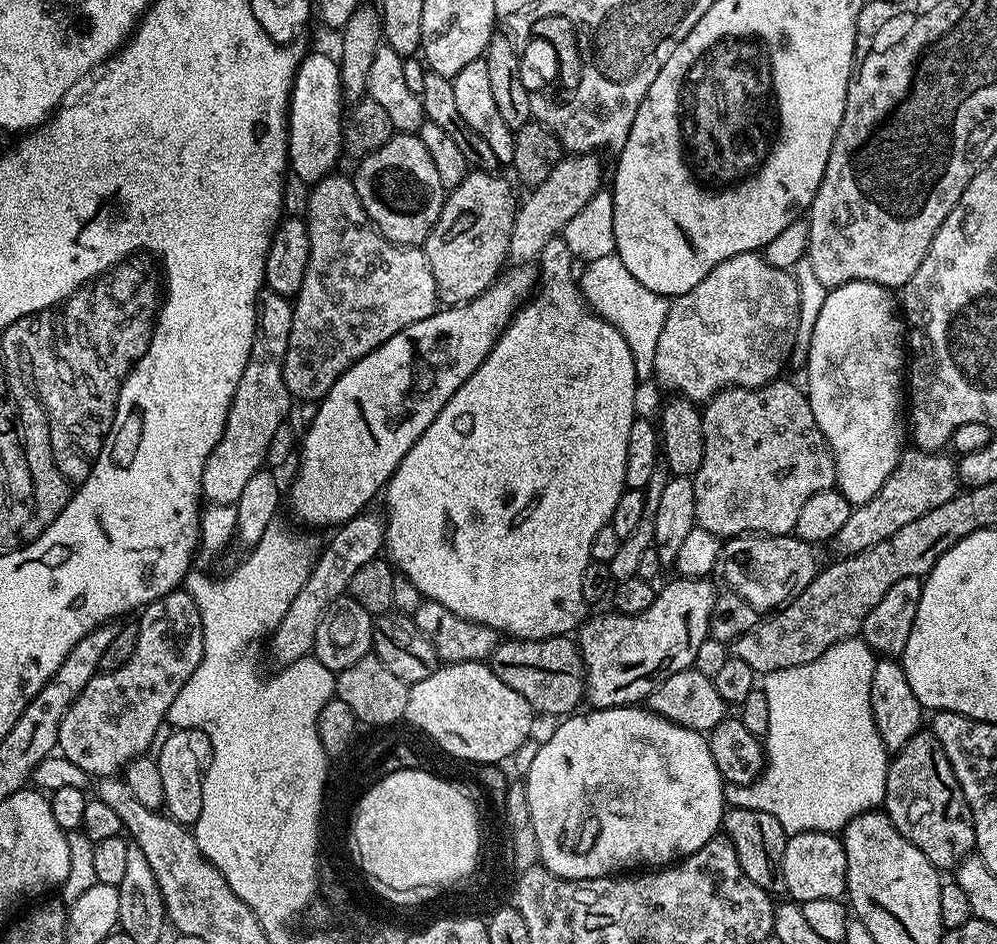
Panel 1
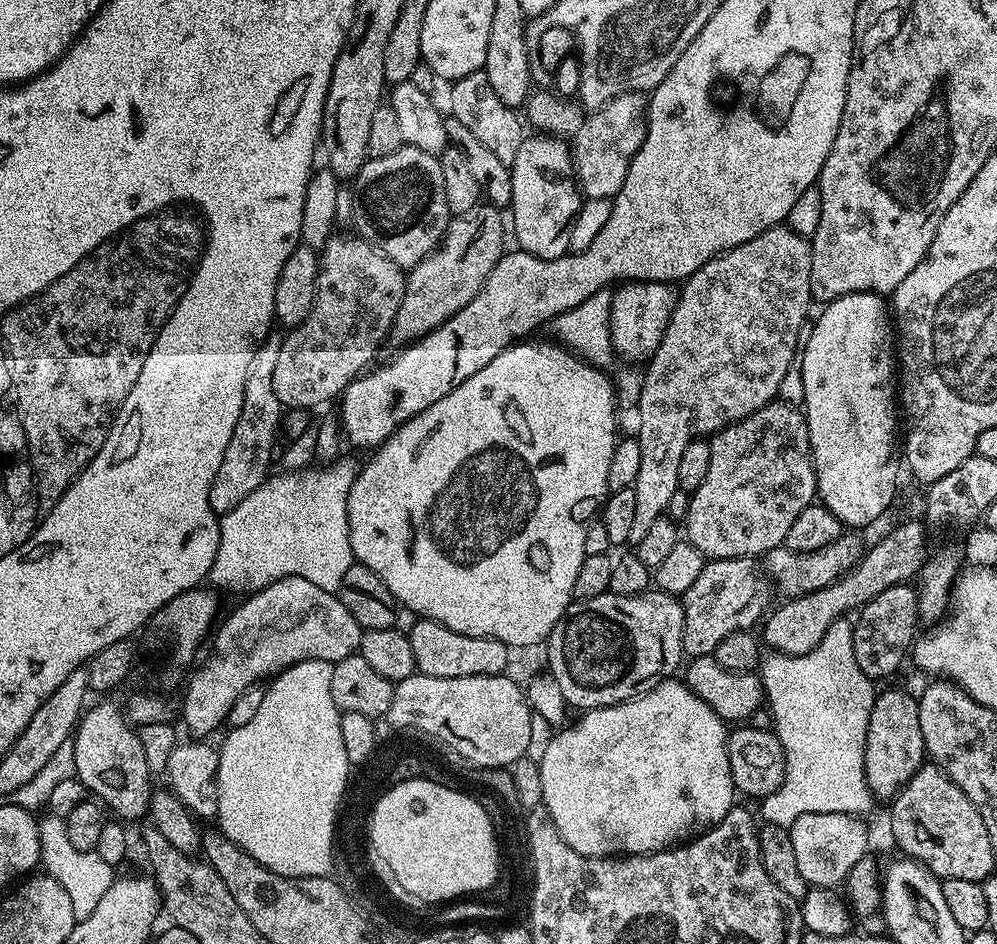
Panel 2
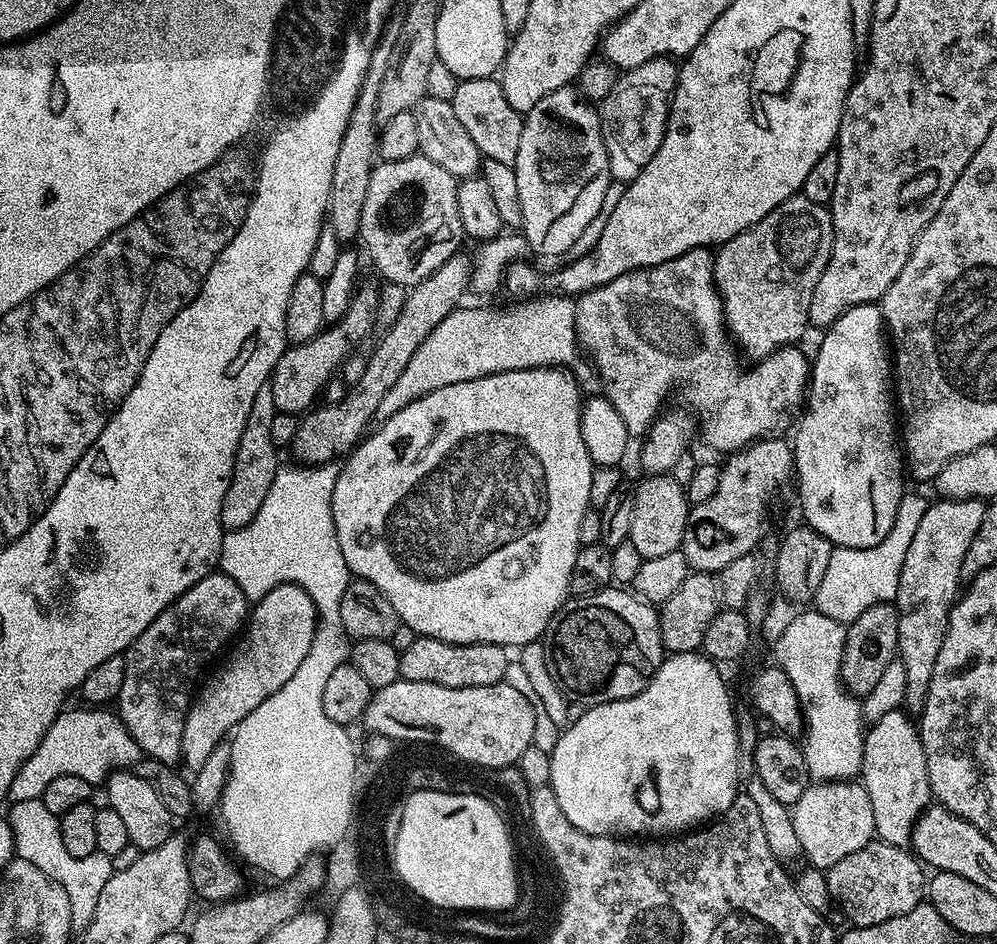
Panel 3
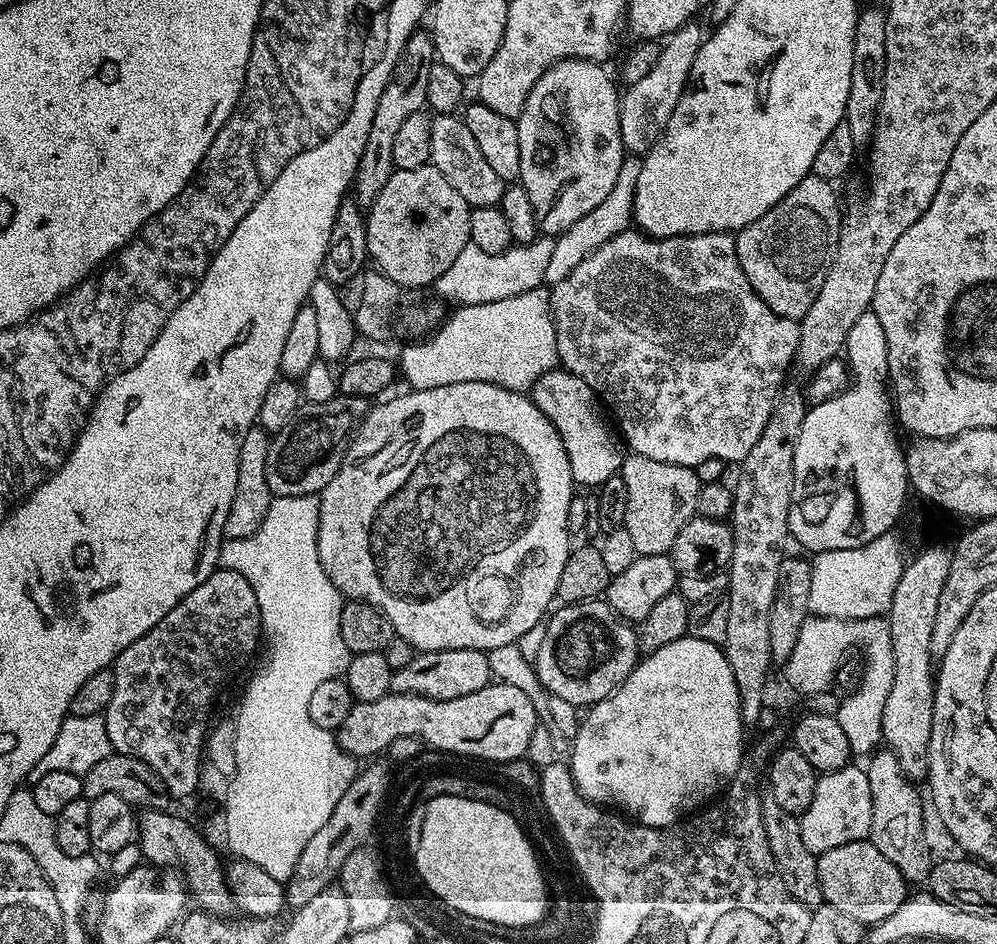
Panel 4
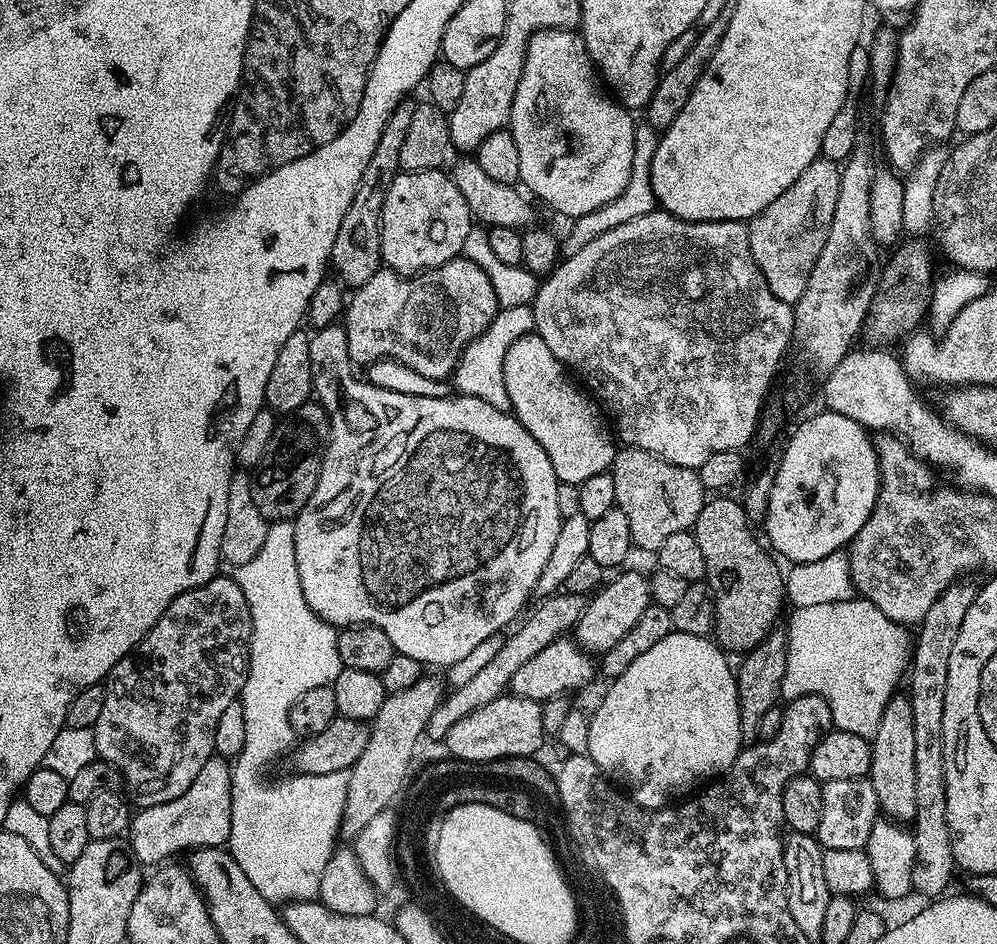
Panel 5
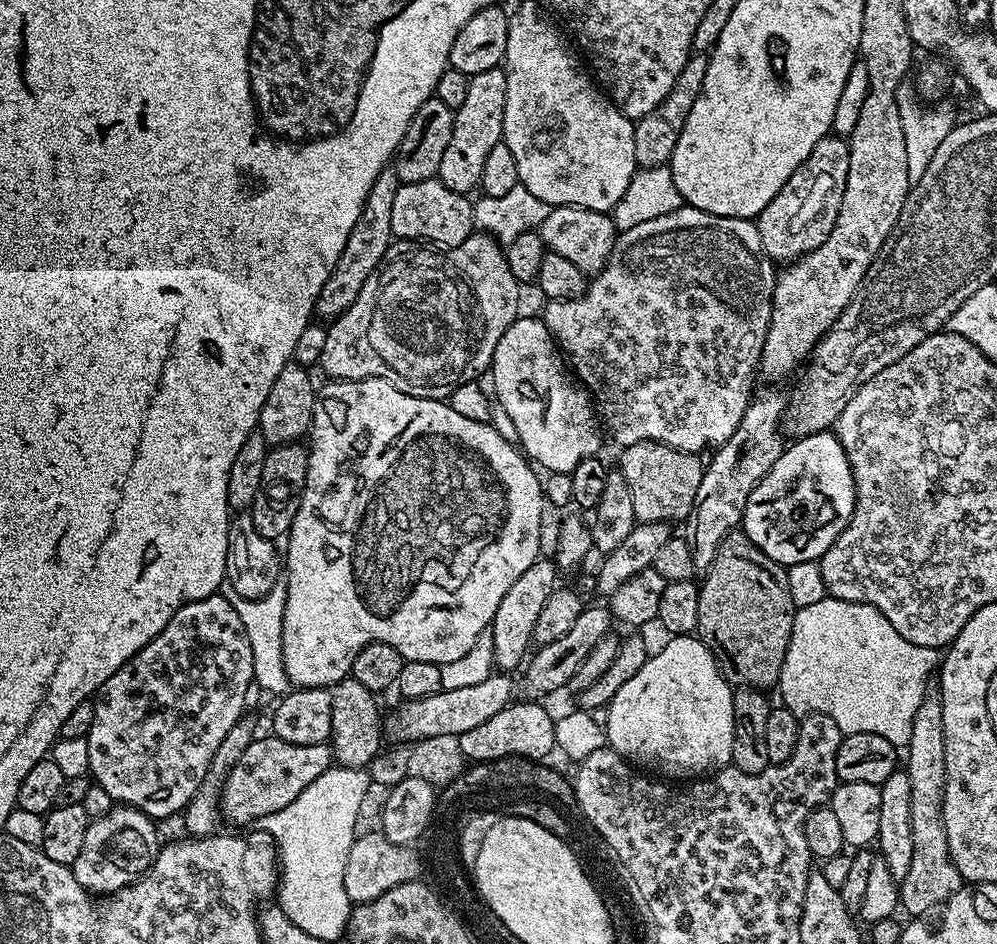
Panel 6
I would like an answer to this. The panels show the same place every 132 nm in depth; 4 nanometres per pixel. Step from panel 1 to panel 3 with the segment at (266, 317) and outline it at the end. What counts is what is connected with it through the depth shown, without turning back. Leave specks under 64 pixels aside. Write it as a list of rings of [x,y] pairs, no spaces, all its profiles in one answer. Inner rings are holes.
[[[271,387],[258,390],[258,398],[254,398],[254,406],[250,406],[250,414],[246,418],[246,430],[242,430],[242,438],[238,442],[238,454],[234,462],[234,470],[230,478],[230,486],[226,490],[226,498],[222,498],[222,514],[220,527],[232,532],[246,527],[253,522],[254,516],[268,500],[270,486],[275,482],[278,469],[276,463],[276,440],[272,437],[272,423],[278,419],[274,406],[274,394]]]

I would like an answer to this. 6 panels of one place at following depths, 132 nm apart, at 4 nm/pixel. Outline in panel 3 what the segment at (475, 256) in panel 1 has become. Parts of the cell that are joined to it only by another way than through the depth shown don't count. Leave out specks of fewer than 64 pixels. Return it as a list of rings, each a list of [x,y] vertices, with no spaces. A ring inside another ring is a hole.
[[[464,255],[450,257],[445,264],[438,266],[438,270],[434,270],[434,274],[430,274],[430,278],[426,278],[409,291],[412,293],[405,298],[396,321],[385,330],[384,337],[377,342],[364,373],[356,380],[356,385],[353,388],[351,385],[338,402],[321,403],[301,419],[305,420],[297,426],[296,433],[292,436],[292,456],[297,465],[333,463],[337,458],[347,457],[364,439],[373,423],[375,410],[381,404],[382,398],[389,393],[390,386],[401,377],[402,370],[409,365],[414,352],[430,332],[463,301],[460,299],[463,298],[464,291],[469,291],[473,257]]]

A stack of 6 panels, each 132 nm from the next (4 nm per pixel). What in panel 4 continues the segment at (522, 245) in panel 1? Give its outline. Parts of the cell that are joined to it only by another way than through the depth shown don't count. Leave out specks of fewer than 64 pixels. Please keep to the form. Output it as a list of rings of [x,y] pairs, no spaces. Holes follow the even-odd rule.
[[[696,20],[688,21],[669,35],[661,45],[658,60],[639,82],[629,85],[620,104],[620,129],[625,149],[643,155],[652,148],[670,122],[670,115],[680,101],[681,94],[691,79],[694,59],[704,41],[704,33]]]

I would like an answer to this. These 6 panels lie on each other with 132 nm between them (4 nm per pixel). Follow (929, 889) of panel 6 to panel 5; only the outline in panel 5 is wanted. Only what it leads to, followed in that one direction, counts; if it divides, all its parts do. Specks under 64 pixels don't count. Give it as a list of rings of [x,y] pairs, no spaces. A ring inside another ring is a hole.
[[[961,578],[956,581],[955,584],[949,586],[938,597],[937,601],[931,606],[930,610],[926,612],[926,618],[921,620],[918,625],[918,631],[914,636],[914,647],[910,652],[910,671],[906,676],[906,695],[910,702],[910,710],[914,710],[914,778],[916,779],[917,797],[918,797],[918,810],[916,811],[916,819],[914,821],[914,835],[916,838],[916,861],[914,862],[914,882],[912,883],[913,889],[917,893],[921,892],[922,895],[928,896],[927,898],[940,898],[949,891],[948,883],[952,880],[952,872],[957,871],[956,859],[952,853],[952,839],[950,838],[950,830],[948,829],[948,823],[946,822],[946,778],[944,777],[944,739],[942,738],[942,706],[946,702],[946,678],[950,671],[950,654],[954,650],[954,642],[958,638],[958,629],[962,626],[962,621],[966,619],[966,610],[970,606],[970,602],[974,602],[976,597],[977,585],[971,584],[971,579]]]

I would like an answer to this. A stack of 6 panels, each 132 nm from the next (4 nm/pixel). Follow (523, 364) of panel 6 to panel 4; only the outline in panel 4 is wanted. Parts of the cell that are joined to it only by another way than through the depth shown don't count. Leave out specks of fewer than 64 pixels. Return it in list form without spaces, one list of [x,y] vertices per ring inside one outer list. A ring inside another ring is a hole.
[[[557,366],[533,382],[530,395],[538,410],[542,410],[542,414],[554,422],[554,430],[558,430],[562,444],[566,446],[572,478],[577,485],[585,484],[590,488],[588,490],[592,490],[619,473],[622,451],[620,452],[617,433],[611,423],[608,425],[604,421],[606,412],[600,397],[590,386],[586,386],[586,382],[582,382],[582,378]]]

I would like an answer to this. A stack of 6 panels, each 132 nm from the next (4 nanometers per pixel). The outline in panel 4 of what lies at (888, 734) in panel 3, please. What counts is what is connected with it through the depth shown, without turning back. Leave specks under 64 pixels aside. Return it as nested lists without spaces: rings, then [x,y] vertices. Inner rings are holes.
[[[877,750],[871,753],[868,762],[866,771],[870,778],[870,794],[872,795],[872,821],[870,822],[868,836],[872,844],[878,846],[880,853],[889,862],[894,862],[894,866],[898,868],[898,874],[902,874],[902,878],[907,880],[909,885],[923,885],[931,873],[934,856],[932,856],[931,850],[928,849],[927,838],[924,837],[924,808],[926,812],[926,804],[925,801],[924,804],[920,801],[920,792],[916,789],[919,787],[909,780],[907,774],[902,770],[902,766],[898,766],[898,758],[894,758],[892,752]]]

